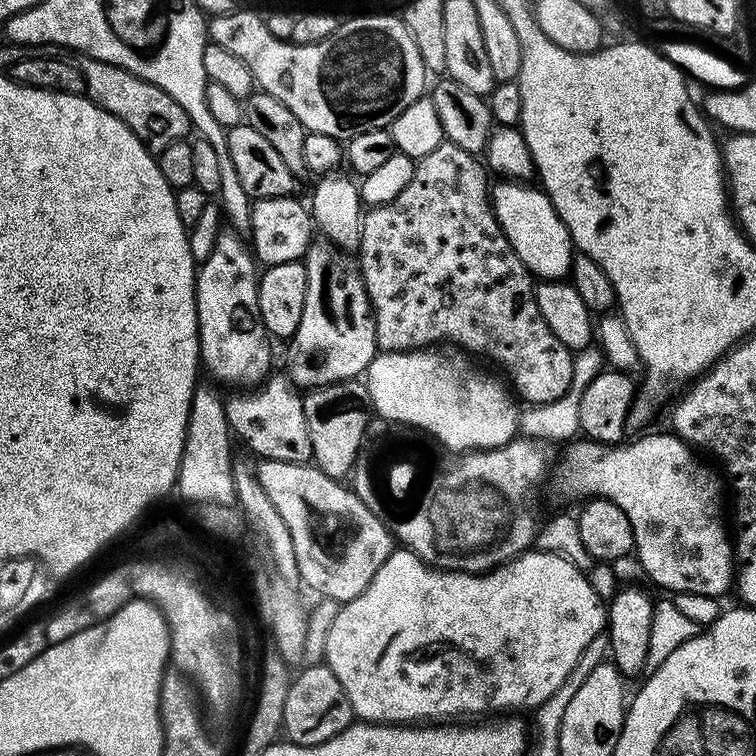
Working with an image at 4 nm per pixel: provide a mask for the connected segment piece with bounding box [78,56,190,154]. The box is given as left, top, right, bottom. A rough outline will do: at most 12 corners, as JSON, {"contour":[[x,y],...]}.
{"contour":[[92,56],[84,92],[149,152],[189,135],[166,90]]}

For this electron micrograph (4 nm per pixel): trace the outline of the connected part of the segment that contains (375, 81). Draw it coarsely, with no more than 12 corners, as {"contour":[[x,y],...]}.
{"contour":[[263,15],[206,36],[305,130],[346,142],[426,92],[399,16],[327,40],[274,38]]}

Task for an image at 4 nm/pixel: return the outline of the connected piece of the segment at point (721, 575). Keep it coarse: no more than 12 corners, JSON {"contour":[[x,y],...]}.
{"contour":[[679,436],[571,441],[568,498],[616,503],[645,574],[735,581],[717,476]]}

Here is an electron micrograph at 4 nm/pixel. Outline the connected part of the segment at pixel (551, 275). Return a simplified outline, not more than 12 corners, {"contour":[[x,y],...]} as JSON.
{"contour":[[491,185],[492,208],[533,277],[563,280],[574,245],[552,199]]}

